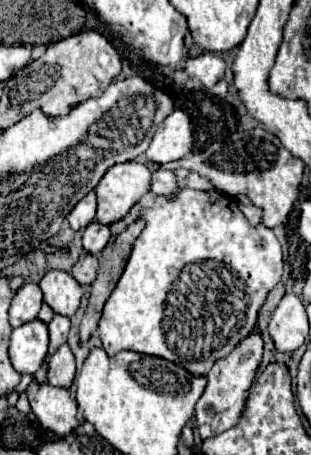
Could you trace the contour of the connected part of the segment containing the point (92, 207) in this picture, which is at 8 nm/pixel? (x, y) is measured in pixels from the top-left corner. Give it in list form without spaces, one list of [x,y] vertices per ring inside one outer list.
[[[91,191],[73,207],[73,211],[67,215],[67,219],[75,231],[81,231],[95,219],[95,211],[97,211],[95,191]]]

